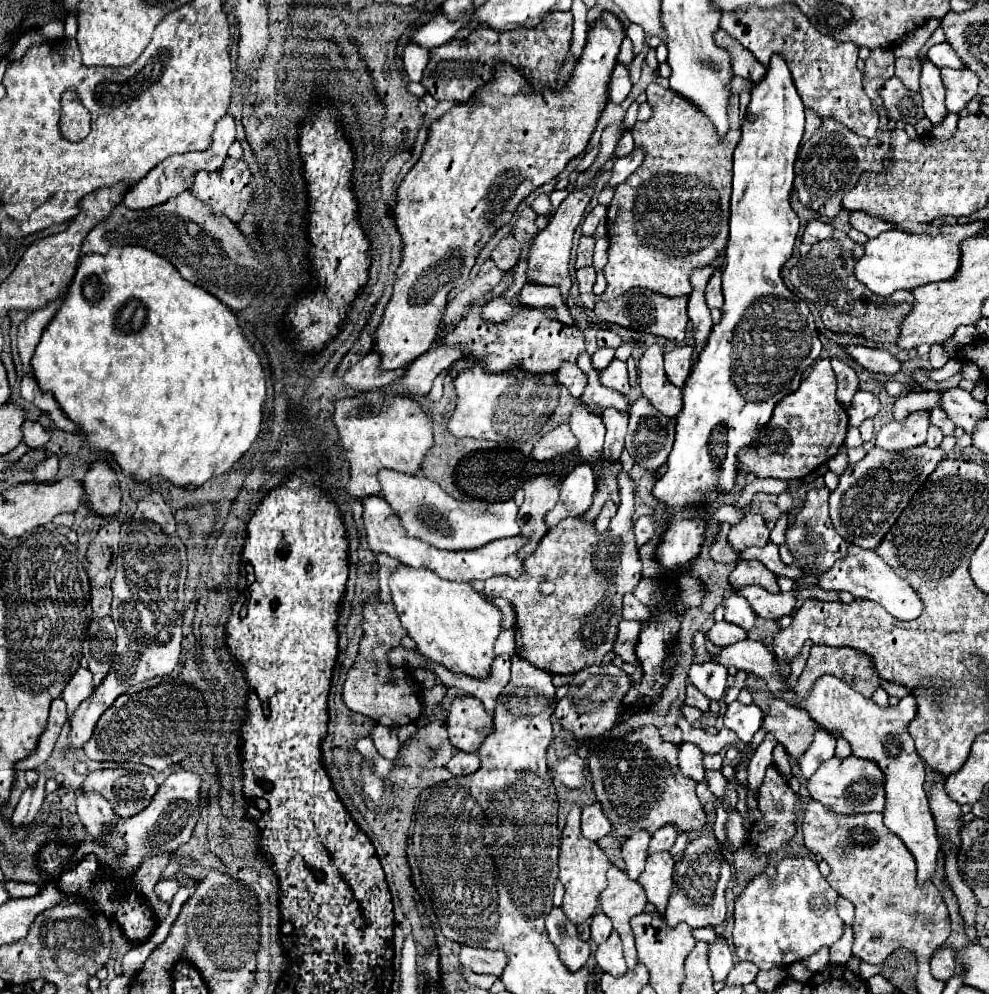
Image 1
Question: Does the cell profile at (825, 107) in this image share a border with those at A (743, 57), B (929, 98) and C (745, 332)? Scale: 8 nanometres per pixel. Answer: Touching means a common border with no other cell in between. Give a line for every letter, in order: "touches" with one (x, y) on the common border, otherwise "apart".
A: touches (743, 46)
B: apart
C: touches (791, 76)

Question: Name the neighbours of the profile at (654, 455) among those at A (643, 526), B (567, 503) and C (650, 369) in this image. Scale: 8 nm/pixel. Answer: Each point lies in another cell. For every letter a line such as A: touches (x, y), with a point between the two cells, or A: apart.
A: apart
B: apart
C: touches (656, 408)

